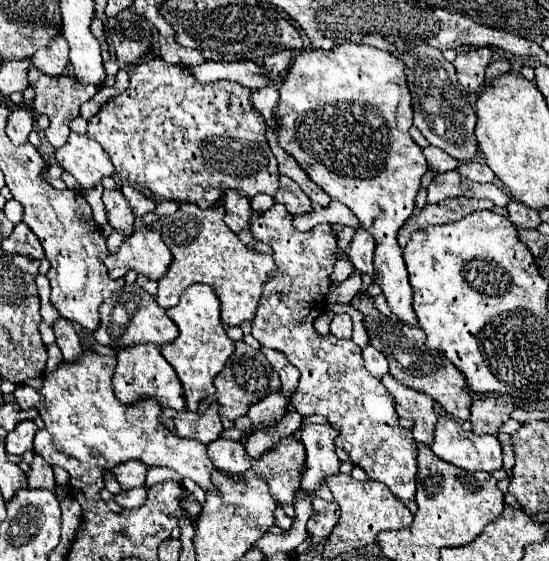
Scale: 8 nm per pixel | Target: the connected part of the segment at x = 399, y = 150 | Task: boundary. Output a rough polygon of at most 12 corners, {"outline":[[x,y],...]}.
{"outline":[[296,54],[278,144],[374,236],[416,324],[398,230],[428,170],[404,62]]}

